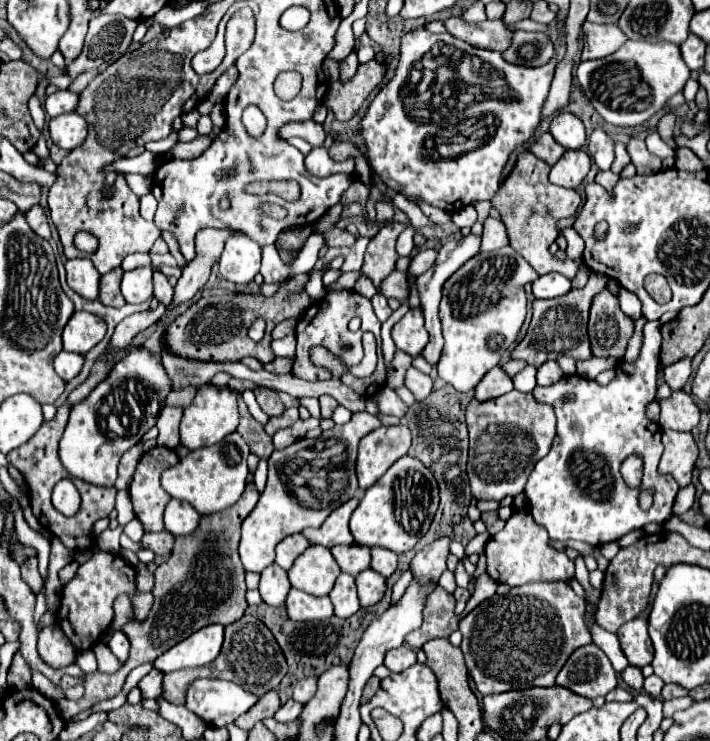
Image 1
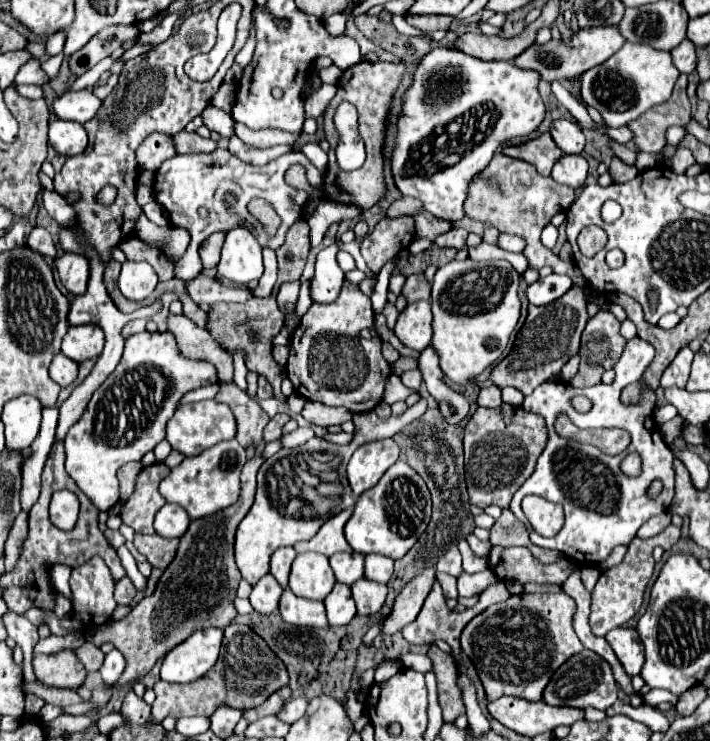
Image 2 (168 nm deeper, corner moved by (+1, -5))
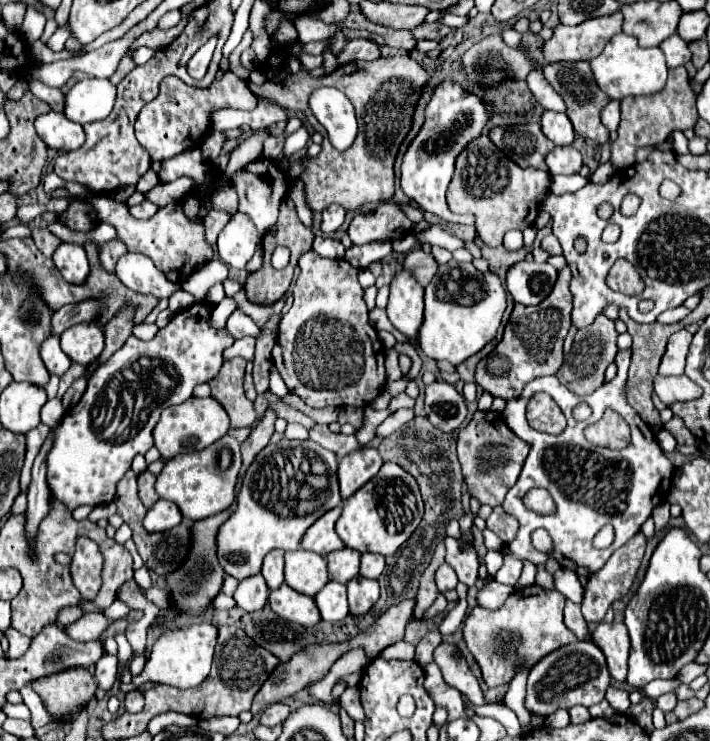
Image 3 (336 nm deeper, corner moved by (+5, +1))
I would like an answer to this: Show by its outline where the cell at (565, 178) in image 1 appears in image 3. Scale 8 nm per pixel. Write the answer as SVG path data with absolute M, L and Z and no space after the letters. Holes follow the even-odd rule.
M555 146L545 158L551 174L577 174L581 170L581 154L573 146Z

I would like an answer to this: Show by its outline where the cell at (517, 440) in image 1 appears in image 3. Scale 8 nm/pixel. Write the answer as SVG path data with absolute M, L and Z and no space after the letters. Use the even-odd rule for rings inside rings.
M477 410L471 422L459 430L459 440L457 440L457 454L469 494L477 498L481 504L489 504L493 508L499 506L505 494L509 492L509 488L513 486L513 482L517 482L523 462L529 454L529 448L531 446L525 440L513 434L513 430L505 424L499 412Z

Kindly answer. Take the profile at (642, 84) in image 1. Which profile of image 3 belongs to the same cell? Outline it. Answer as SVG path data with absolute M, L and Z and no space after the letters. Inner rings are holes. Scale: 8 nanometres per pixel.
M615 34L601 56L593 58L591 70L597 86L609 96L609 100L623 100L627 96L651 96L665 88L667 64L661 48L641 48L635 36Z

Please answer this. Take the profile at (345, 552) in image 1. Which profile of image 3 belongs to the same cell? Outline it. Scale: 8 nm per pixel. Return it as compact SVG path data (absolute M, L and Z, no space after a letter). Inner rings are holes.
M341 548L341 550L331 552L327 556L329 580L347 584L353 576L359 574L359 558L361 558L361 552L353 548Z

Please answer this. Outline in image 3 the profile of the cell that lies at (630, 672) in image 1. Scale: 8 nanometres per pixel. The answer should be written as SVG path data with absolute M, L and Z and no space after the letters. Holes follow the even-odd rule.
M609 686L609 690L607 690L607 700L609 700L609 704L611 704L619 714L623 714L623 712L631 706L631 702L629 702L629 692L627 692L627 690L619 690L619 688L613 688L613 686Z

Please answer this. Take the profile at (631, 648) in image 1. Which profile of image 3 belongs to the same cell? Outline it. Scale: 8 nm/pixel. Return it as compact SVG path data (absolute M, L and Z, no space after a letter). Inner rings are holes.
M599 622L597 628L593 630L593 642L603 650L611 676L617 682L625 682L627 680L627 660L629 660L629 650L631 650L627 626L615 624L615 622L611 624Z

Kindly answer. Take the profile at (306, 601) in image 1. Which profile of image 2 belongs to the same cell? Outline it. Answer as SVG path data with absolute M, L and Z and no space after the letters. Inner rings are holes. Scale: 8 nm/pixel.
M285 590L281 594L279 612L285 622L295 624L295 626L309 626L309 628L325 628L327 626L323 602L299 598L291 590Z

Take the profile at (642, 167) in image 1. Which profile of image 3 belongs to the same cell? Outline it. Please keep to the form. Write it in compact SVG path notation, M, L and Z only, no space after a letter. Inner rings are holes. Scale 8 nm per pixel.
M555 62L555 64L545 64L543 74L545 74L547 82L567 102L567 116L569 116L575 132L579 136L585 136L585 138L591 138L591 140L595 140L599 144L605 144L609 140L609 132L599 120L599 112L601 112L603 106L607 106L609 98L605 98L605 94L593 82L593 74L591 74L591 68L589 68L589 62Z

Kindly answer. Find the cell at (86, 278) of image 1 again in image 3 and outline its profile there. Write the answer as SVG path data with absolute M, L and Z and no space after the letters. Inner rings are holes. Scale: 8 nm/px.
M63 242L53 254L53 262L63 278L71 284L83 284L89 276L89 260L85 248L79 244Z

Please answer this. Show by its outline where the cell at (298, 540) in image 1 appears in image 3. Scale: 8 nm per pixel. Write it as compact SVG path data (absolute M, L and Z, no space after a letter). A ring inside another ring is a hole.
M273 550L263 560L263 578L271 590L279 588L283 584L283 550Z

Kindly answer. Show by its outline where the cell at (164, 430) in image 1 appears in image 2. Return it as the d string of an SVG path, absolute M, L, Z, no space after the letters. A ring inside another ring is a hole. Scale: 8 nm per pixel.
M211 384L211 386L203 386L203 388L197 388L193 392L189 392L181 404L187 404L187 402L199 402L199 400L213 400L215 394L217 394L217 388L219 384Z

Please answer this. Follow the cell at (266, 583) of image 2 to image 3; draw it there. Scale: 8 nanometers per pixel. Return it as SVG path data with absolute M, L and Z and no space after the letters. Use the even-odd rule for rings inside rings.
M255 574L251 578L245 578L239 582L237 592L233 598L237 600L237 606L247 610L247 612L257 612L267 604L269 598L269 586L261 574Z

